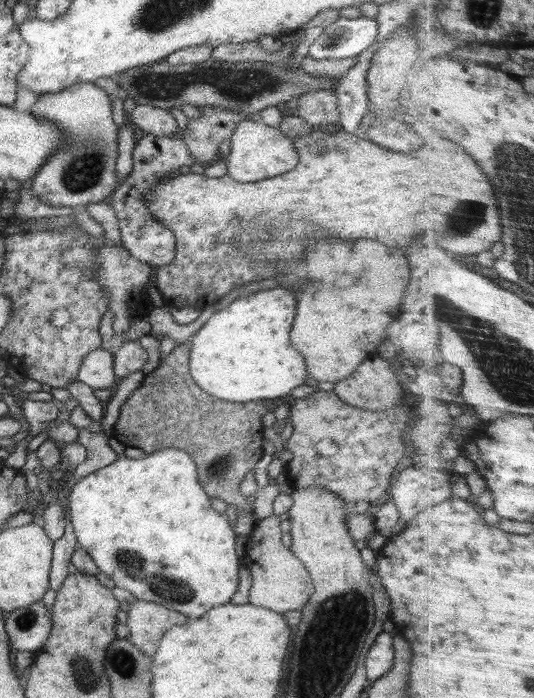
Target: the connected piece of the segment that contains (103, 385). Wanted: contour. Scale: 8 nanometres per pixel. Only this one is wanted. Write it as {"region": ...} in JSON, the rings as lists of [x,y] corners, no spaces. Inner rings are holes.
{"region":[[[106,346],[87,353],[78,371],[78,380],[96,390],[110,389],[116,384],[114,356]]]}

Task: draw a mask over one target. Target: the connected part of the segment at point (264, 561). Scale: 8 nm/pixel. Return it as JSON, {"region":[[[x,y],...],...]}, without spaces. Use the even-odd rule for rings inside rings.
{"region":[[[274,513],[259,520],[256,528],[248,536],[246,558],[250,558],[247,568],[252,576],[249,604],[283,614],[289,610],[304,608],[310,595],[314,593],[314,586],[304,563],[282,544],[280,522],[280,518]]]}

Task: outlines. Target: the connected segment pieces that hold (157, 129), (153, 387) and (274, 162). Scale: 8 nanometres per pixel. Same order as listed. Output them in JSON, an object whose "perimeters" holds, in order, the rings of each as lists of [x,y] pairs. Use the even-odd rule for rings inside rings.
{"perimeters":[[[[137,104],[136,108],[129,113],[130,121],[143,130],[145,135],[152,134],[174,139],[177,122],[170,110],[147,104]]],[[[177,345],[169,354],[160,359],[152,372],[141,376],[137,389],[131,398],[124,400],[112,436],[125,447],[142,448],[146,454],[158,449],[174,447],[190,454],[198,468],[198,481],[202,489],[213,499],[218,497],[236,508],[236,514],[248,513],[255,507],[255,496],[244,498],[240,494],[240,483],[255,464],[263,457],[262,442],[264,429],[262,417],[269,411],[260,402],[230,404],[206,394],[190,374],[190,345]]],[[[251,118],[242,119],[230,136],[231,150],[226,161],[227,175],[232,180],[249,183],[270,179],[294,169],[299,162],[295,147],[278,128]]]]}

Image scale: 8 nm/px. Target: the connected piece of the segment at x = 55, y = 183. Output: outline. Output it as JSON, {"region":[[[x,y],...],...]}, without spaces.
{"region":[[[78,82],[68,86],[66,90],[58,92],[46,92],[40,94],[35,104],[30,108],[30,113],[36,117],[50,119],[53,124],[62,128],[69,136],[69,146],[53,155],[47,164],[32,178],[32,192],[42,204],[58,207],[60,212],[66,212],[71,208],[82,208],[90,204],[102,202],[111,196],[117,189],[120,180],[115,172],[115,163],[118,154],[117,134],[118,128],[112,118],[112,102],[108,100],[106,92],[92,82]]]}

